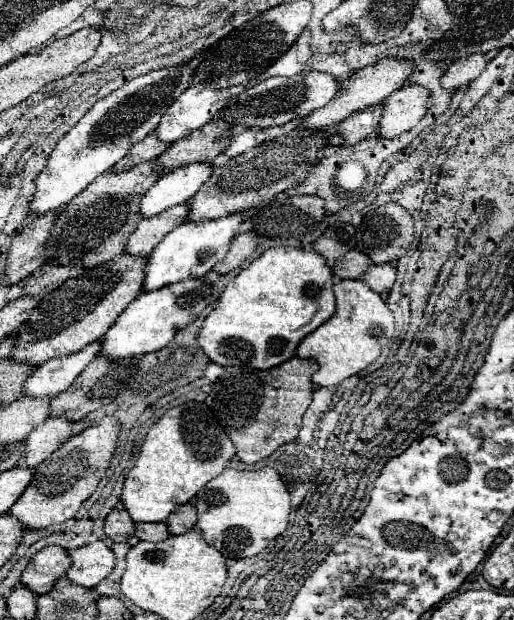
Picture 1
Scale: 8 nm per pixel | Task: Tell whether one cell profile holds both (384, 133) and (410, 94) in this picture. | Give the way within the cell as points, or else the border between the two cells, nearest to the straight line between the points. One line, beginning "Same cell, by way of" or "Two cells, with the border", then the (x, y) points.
Same cell, by way of (391, 125)

